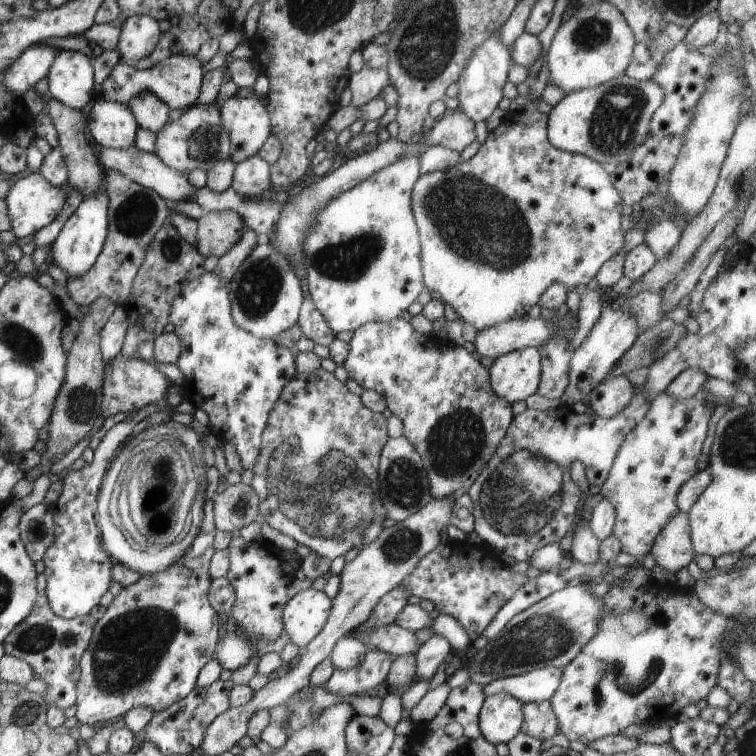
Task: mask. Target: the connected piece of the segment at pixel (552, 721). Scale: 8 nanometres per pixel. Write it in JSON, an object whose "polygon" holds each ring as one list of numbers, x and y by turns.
{"polygon":[[549,700,525,703,522,712,524,713,520,730,522,734,543,741,558,733,558,720]]}

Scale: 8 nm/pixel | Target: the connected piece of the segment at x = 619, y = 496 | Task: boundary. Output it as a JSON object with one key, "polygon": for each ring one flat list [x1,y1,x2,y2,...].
{"polygon":[[660,393,647,408,642,422,626,436,608,480,601,483,603,498,610,500,616,510,612,536,620,541,622,552,639,558,650,553,654,538,678,512,676,494,697,473,712,412,698,396,678,400]]}

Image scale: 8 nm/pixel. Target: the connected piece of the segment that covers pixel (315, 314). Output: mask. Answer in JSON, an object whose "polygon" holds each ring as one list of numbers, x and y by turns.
{"polygon":[[308,292,303,295,298,326,300,326,300,330,306,338,320,346,329,347,336,338,336,333,330,328,328,321,322,314,316,310,314,301]]}

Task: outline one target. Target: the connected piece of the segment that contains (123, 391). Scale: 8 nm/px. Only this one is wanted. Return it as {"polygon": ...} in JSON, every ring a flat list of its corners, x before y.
{"polygon":[[120,352,118,356,114,356,114,360,110,360,105,366,100,421,118,412,128,414,166,399,171,390,171,384,171,381,156,368,155,364,150,364,139,357,128,358]]}

